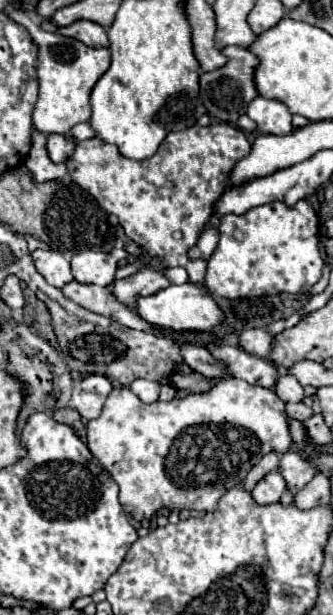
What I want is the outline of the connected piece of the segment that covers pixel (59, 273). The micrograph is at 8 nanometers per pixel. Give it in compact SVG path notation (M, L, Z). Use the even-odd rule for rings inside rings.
M35 250L33 260L35 260L39 274L43 274L43 278L51 286L61 290L65 284L69 284L73 280L73 274L69 270L69 262L63 258L61 252L57 252L57 250Z

